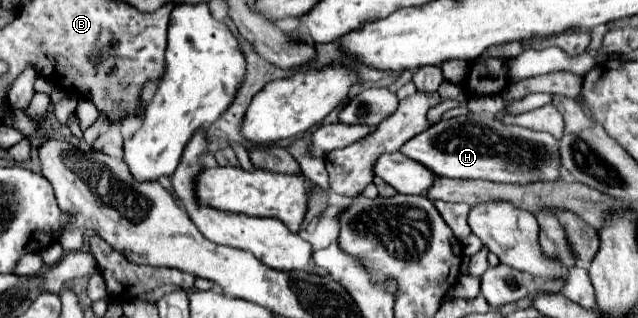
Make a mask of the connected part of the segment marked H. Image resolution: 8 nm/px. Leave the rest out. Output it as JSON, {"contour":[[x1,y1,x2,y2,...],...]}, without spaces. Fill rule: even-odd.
{"contour":[[468,113,464,117,440,121,402,145,402,153,426,165,440,177,450,179,486,179,494,183,536,183,558,181,560,177,560,141,550,133,530,131,526,127,504,125,494,117]]}

